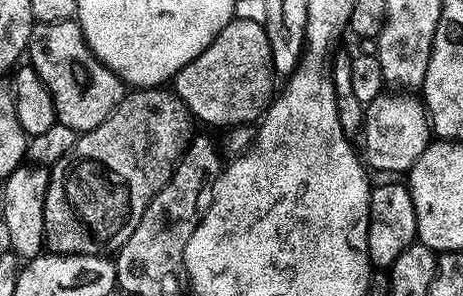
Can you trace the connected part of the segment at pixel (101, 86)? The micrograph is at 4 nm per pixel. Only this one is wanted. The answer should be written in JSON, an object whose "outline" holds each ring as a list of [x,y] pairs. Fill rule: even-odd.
{"outline":[[[64,19],[54,23],[37,23],[29,38],[27,59],[35,69],[35,73],[39,73],[43,85],[47,85],[51,93],[51,101],[55,101],[57,121],[67,125],[72,131],[84,133],[95,129],[103,121],[107,121],[109,114],[121,104],[121,100],[127,94],[126,84],[121,82],[114,71],[107,69],[107,65],[103,65],[95,57],[95,53],[83,37],[80,23],[73,19]]]}

